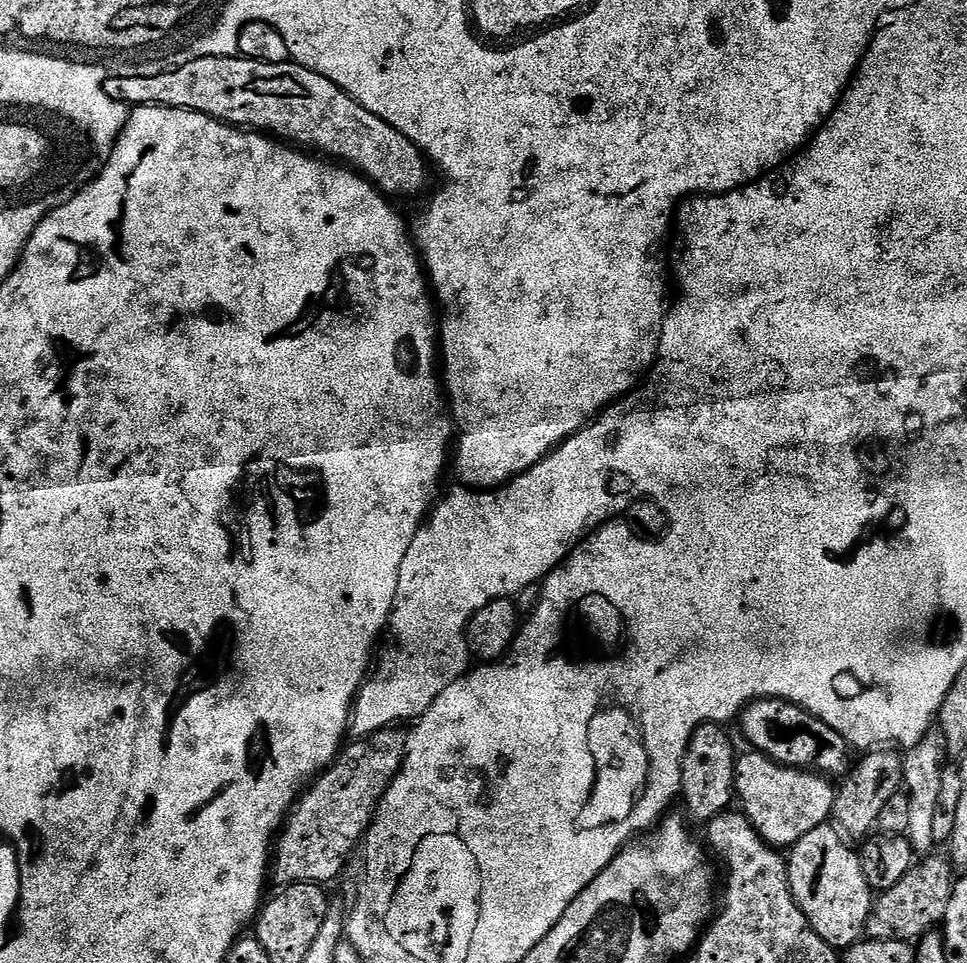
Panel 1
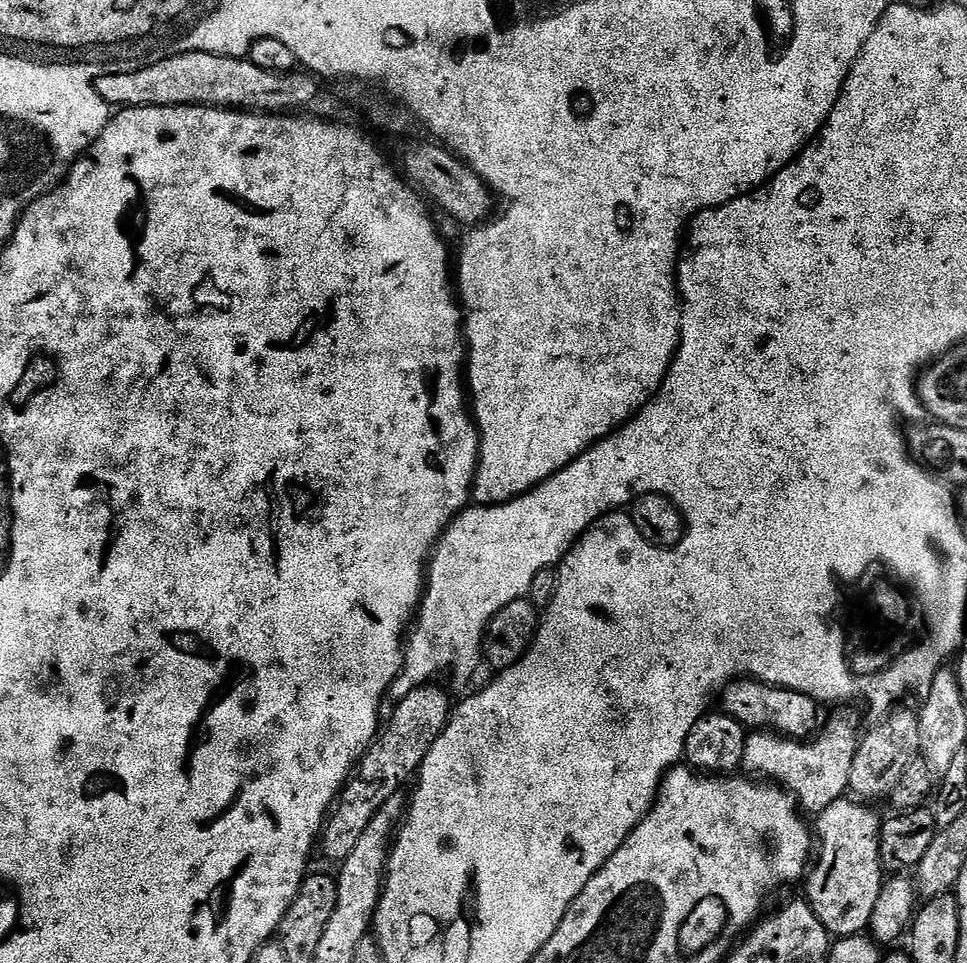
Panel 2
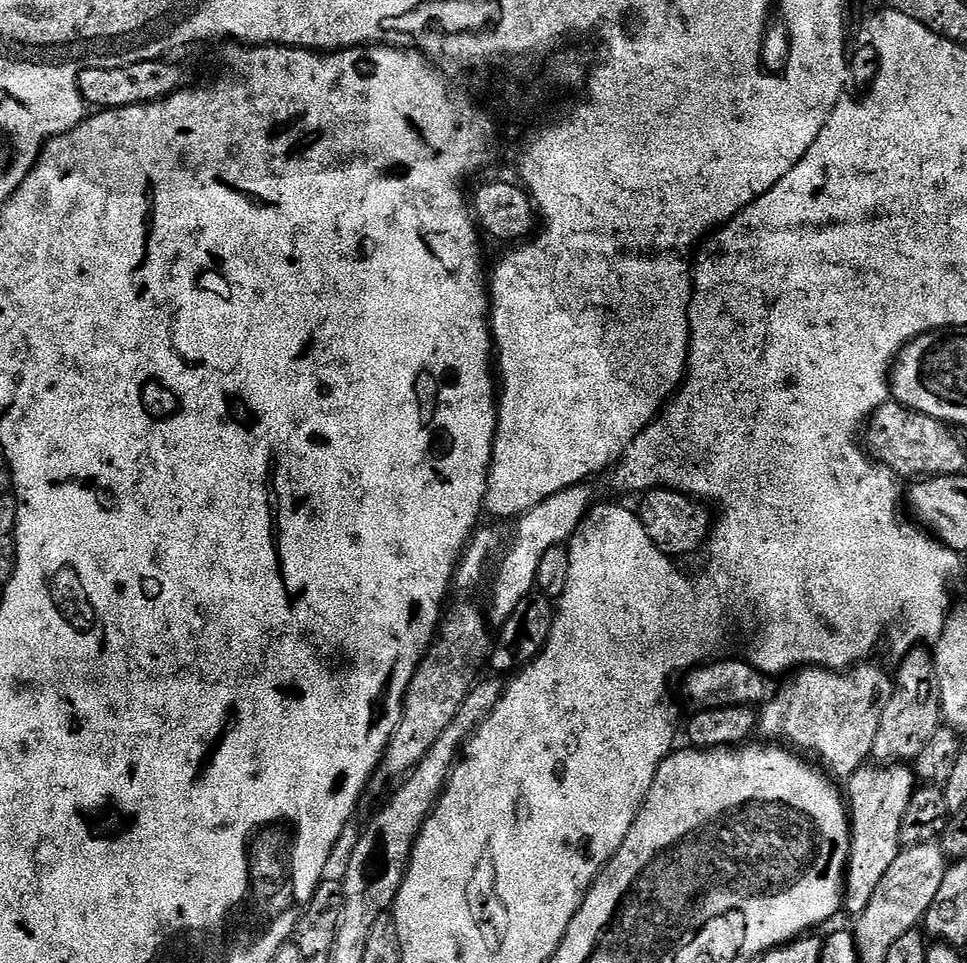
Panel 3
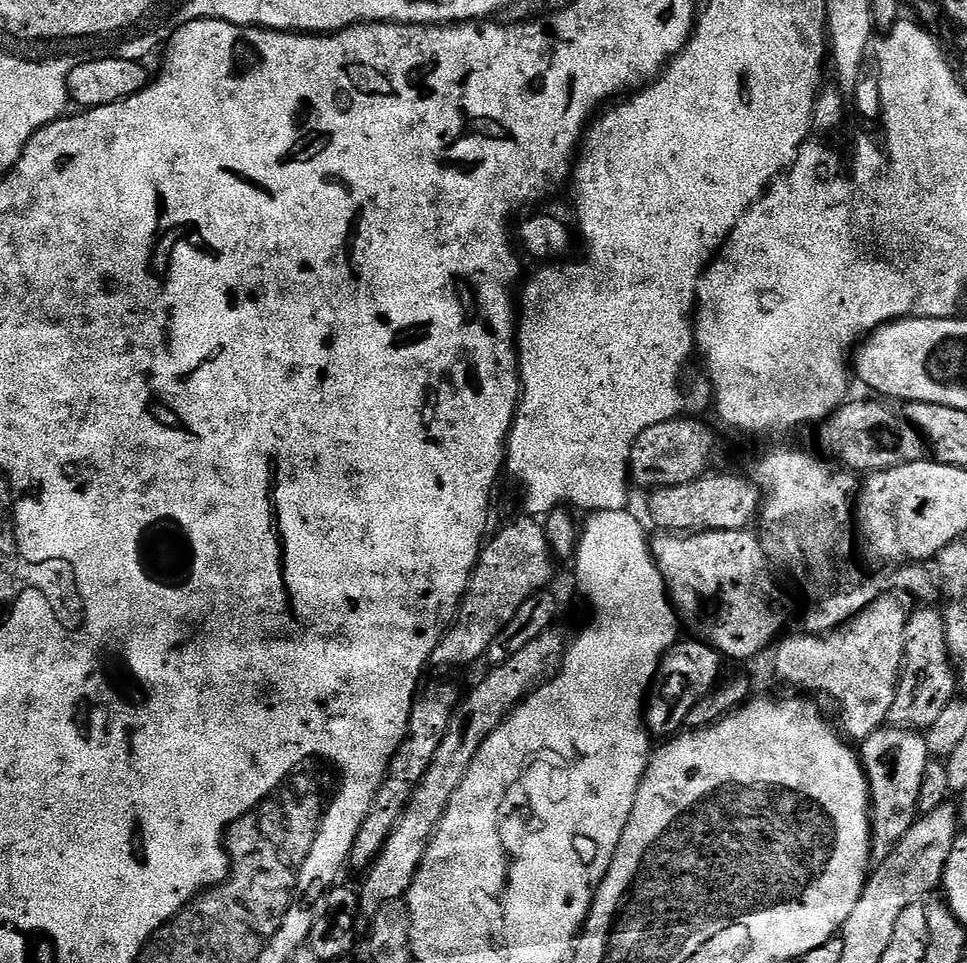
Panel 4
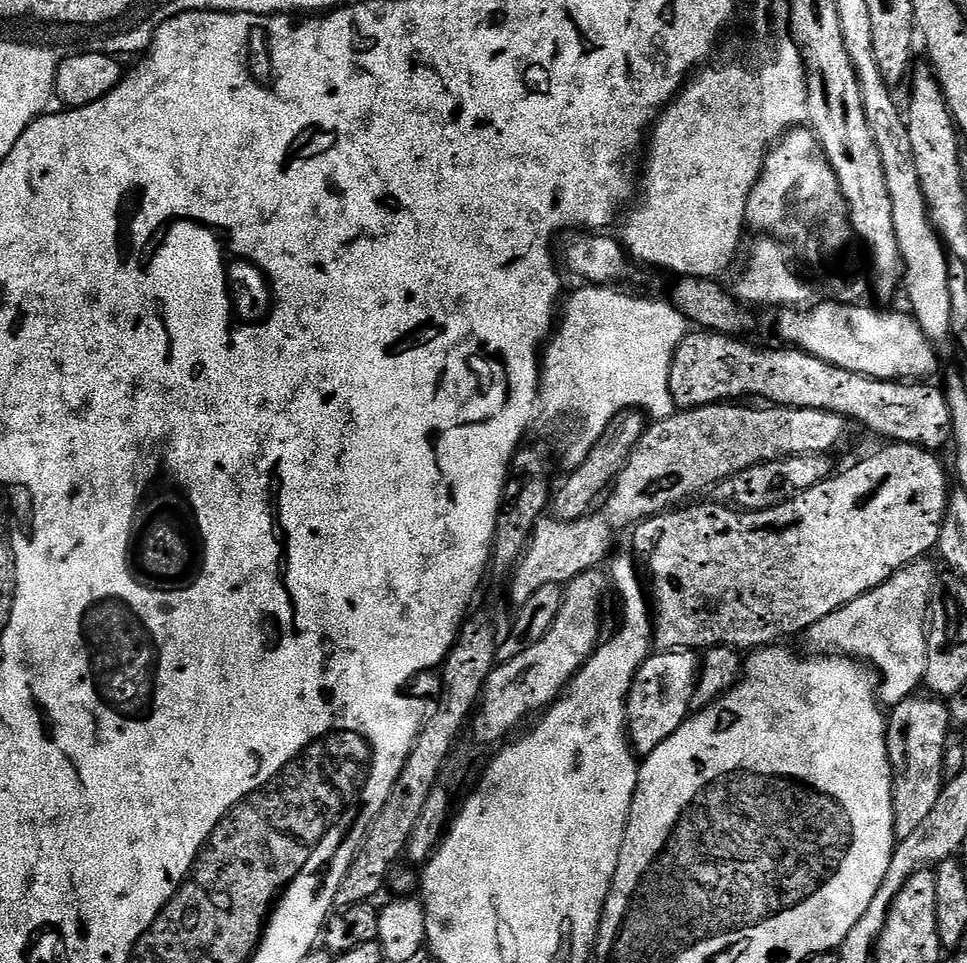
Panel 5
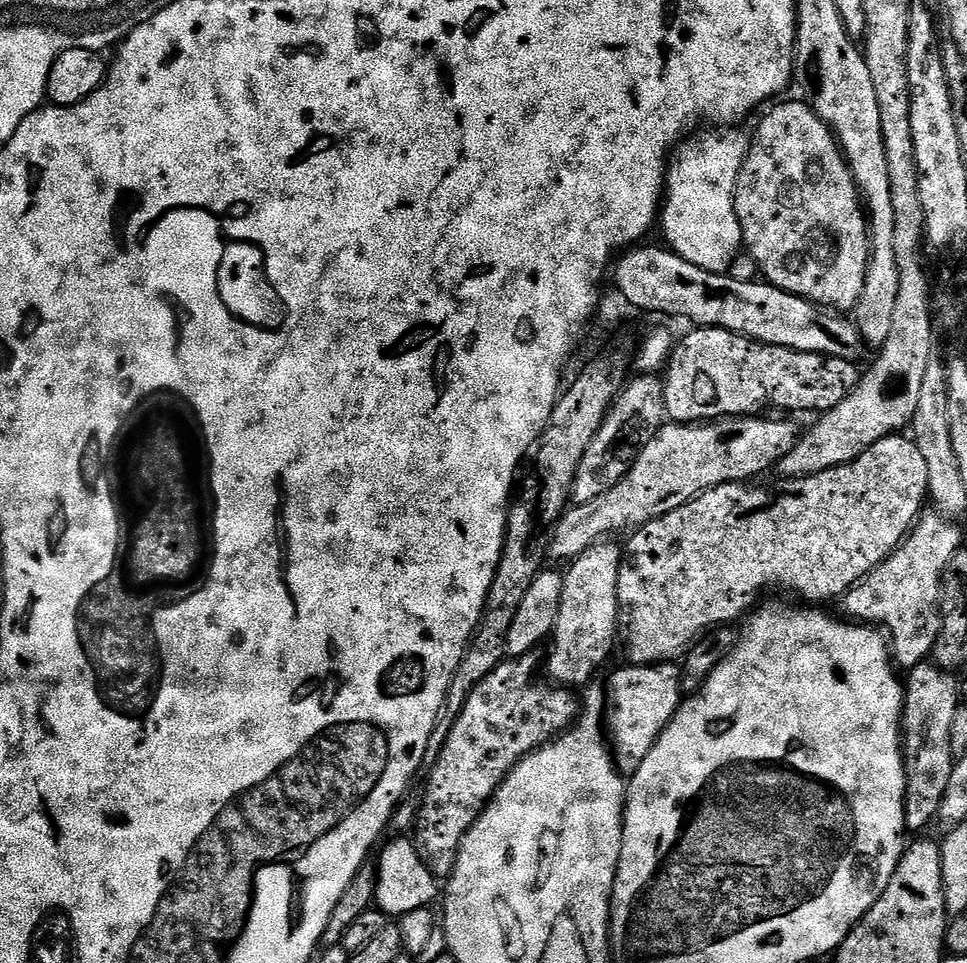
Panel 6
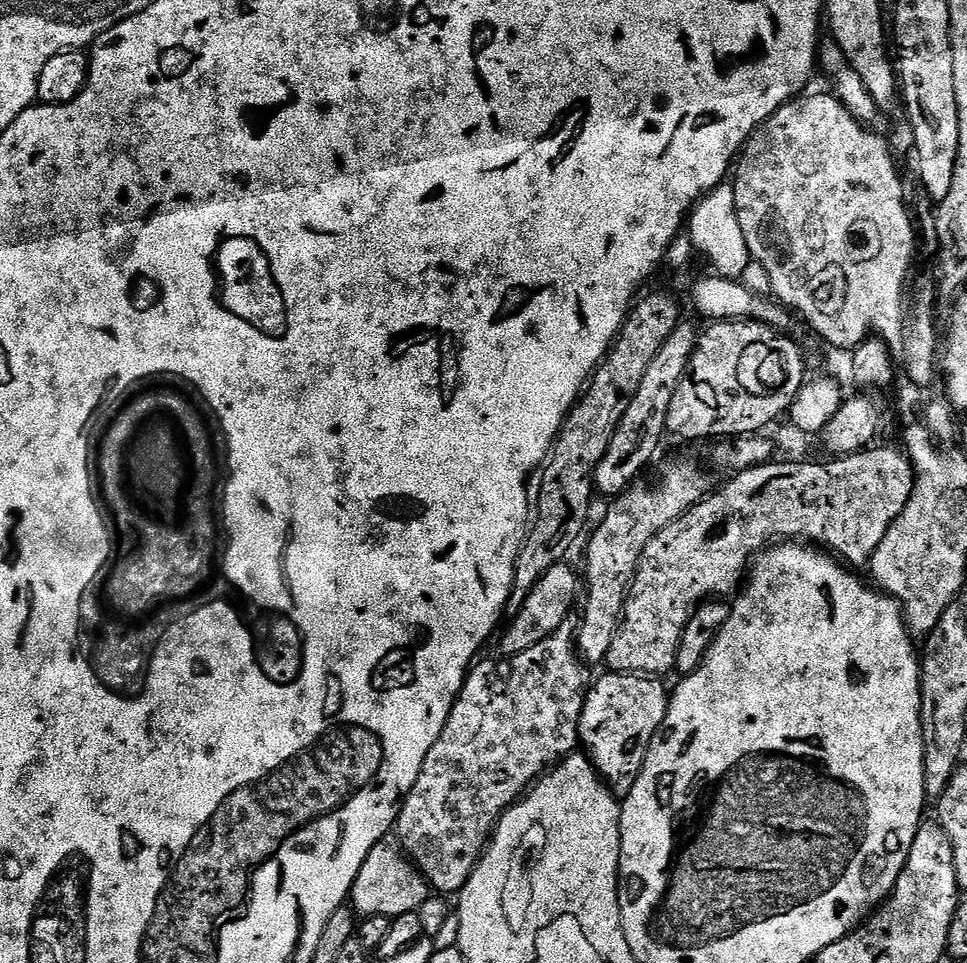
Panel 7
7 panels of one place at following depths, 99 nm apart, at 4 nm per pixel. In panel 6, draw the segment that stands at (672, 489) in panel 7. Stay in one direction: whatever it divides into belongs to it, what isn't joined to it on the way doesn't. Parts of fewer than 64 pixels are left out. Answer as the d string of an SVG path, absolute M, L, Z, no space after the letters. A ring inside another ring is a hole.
M601 542L599 544L595 544L594 546L590 546L585 552L582 553L581 556L577 556L575 560L571 561L567 565L568 572L565 571L563 573L564 577L564 585L562 586L562 602L560 603L560 613L558 614L558 618L556 619L556 624L552 628L552 635L550 637L550 645L552 644L552 649L548 652L548 676L553 685L556 686L573 686L572 684L584 684L588 679L591 678L592 675L595 674L596 671L599 670L600 667L603 666L604 663L608 660L608 655L612 652L612 647L616 644L616 632L618 633L618 629L620 628L620 599L618 598L618 574L620 573L620 562L622 559L622 548L618 543L616 544L608 544L612 542Z

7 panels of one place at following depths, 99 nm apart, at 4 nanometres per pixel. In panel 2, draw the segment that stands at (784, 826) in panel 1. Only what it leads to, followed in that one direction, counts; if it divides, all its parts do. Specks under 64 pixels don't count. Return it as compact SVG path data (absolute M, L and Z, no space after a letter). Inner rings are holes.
M852 710L833 711L836 713L823 721L819 735L805 741L789 740L771 730L753 731L746 742L743 771L783 786L796 797L805 813L819 814L849 791L848 775L860 736L856 732L856 716L848 711Z

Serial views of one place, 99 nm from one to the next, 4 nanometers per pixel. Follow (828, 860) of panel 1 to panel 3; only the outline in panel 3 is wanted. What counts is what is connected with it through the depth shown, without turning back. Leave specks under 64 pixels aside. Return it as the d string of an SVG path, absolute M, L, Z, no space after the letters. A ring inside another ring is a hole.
M876 762L858 769L846 781L846 807L850 817L848 866L844 873L843 911L858 917L866 910L878 882L898 858L902 845L902 814L910 806L910 798L918 787L916 773L904 762Z

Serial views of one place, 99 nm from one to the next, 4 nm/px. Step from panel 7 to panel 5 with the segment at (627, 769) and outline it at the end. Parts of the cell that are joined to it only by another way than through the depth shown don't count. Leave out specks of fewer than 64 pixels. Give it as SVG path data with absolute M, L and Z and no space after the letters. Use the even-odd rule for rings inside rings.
M692 650L674 652L657 651L649 655L632 679L632 688L628 691L626 707L628 710L628 739L637 757L648 756L678 726L682 726L690 715L688 707L694 704L696 694L696 678L698 675L698 656Z

